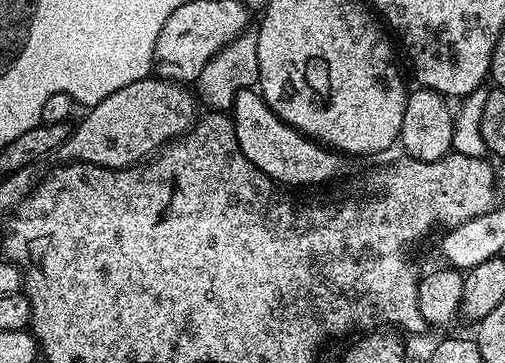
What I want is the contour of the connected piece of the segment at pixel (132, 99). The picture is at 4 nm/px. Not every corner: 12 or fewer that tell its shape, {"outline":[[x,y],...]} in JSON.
{"outline":[[147,77],[104,97],[62,165],[125,169],[196,122],[195,92]]}

